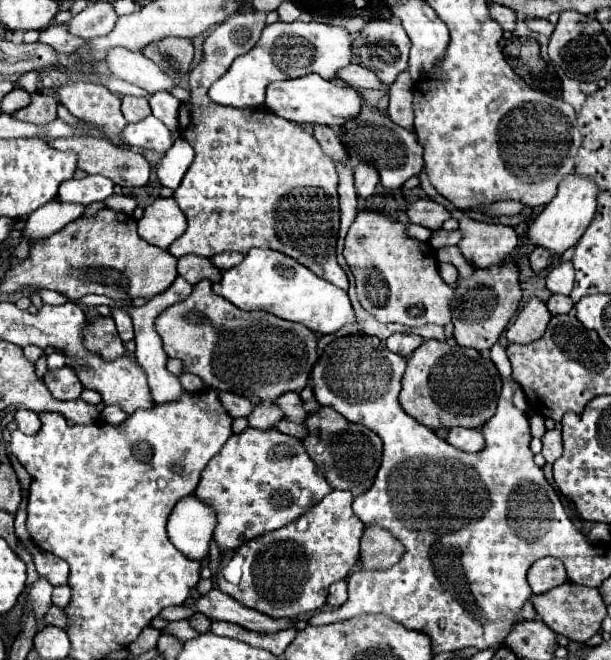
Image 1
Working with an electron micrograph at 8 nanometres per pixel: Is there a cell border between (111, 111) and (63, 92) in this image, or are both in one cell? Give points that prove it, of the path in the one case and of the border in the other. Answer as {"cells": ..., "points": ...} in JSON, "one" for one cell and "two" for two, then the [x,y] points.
{"cells":"one","points":[[86,107],[71,91]]}

